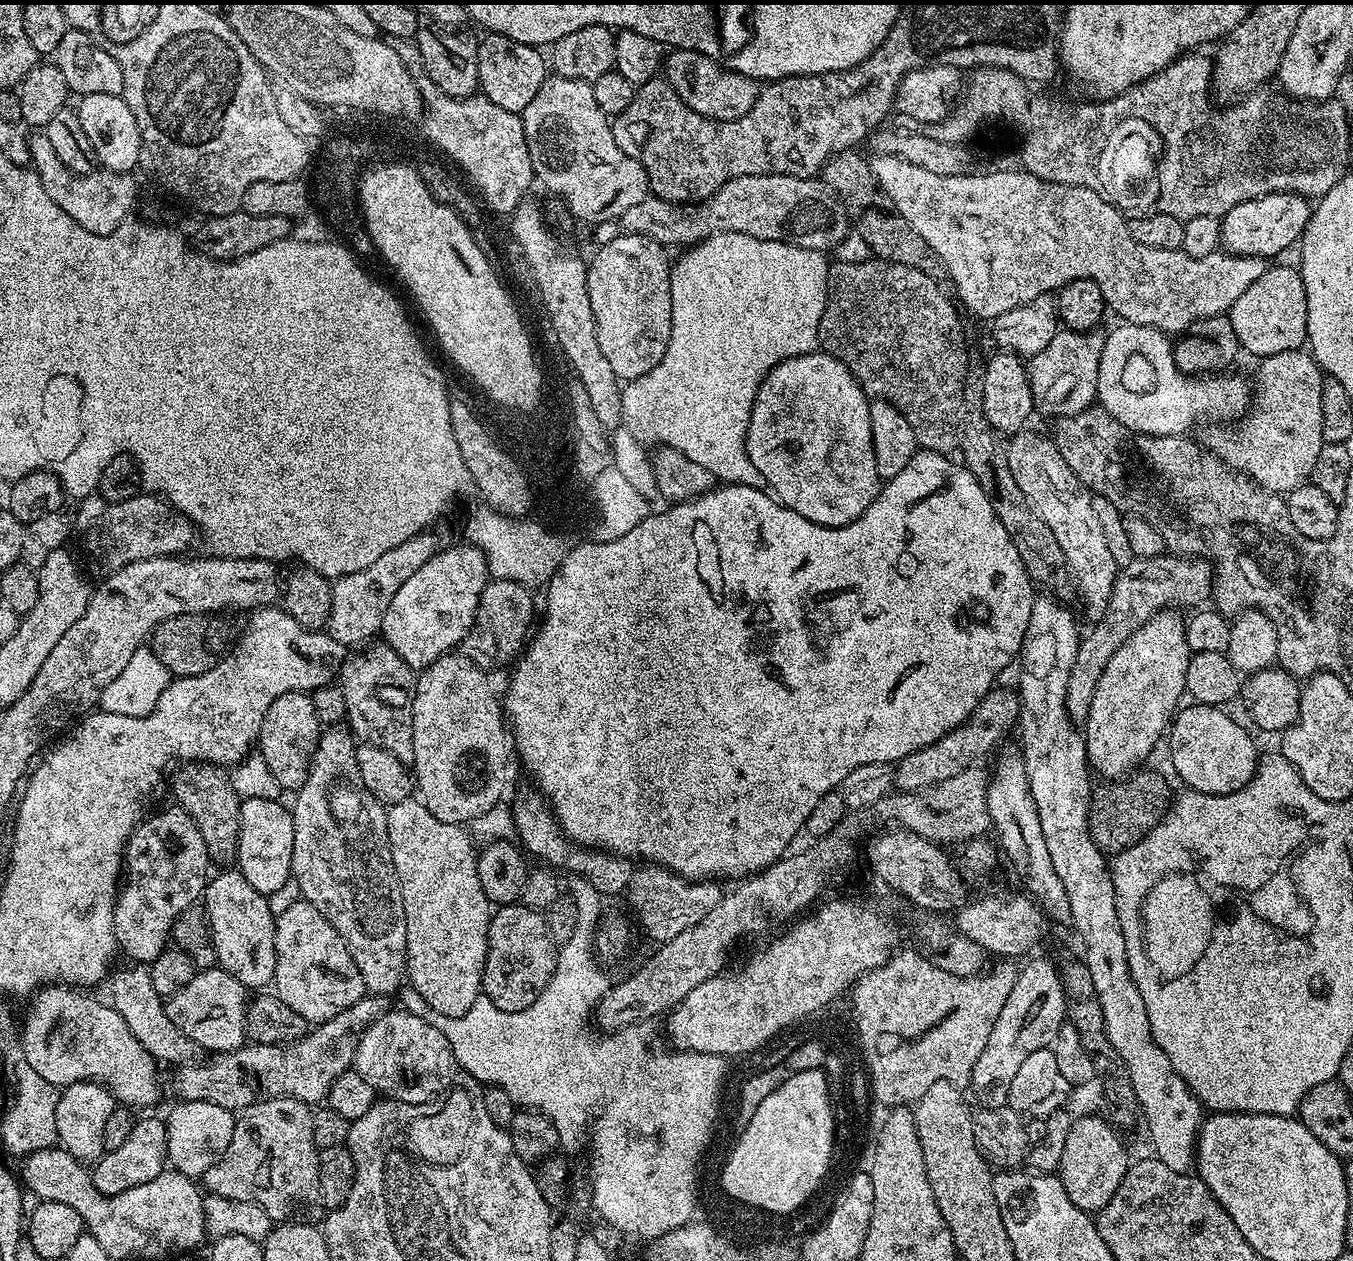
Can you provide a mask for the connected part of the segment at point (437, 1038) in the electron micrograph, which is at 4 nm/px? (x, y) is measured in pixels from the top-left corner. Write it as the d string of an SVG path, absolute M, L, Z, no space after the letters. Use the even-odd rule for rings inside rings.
M386 1010L360 1036L356 1047L354 1070L376 1088L381 1097L397 1100L403 1104L428 1104L452 1080L452 1068L457 1067L450 1042L446 1042L446 1034L438 1030L438 1026L430 1026L420 1016L403 1010Z

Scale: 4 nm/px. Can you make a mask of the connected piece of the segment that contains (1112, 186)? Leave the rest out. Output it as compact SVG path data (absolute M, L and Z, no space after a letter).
M1130 118L1116 124L1100 153L1099 186L1105 199L1126 214L1151 211L1160 192L1159 164L1162 155L1162 138L1148 122Z

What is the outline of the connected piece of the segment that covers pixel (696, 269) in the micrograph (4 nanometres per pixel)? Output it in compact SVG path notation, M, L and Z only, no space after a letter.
M719 232L708 237L707 240L700 241L695 246L689 247L685 252L688 253L677 264L675 261L671 265L672 329L670 330L670 342L666 346L666 354L662 358L662 362L658 362L658 366L654 366L654 370L650 370L650 374L642 374L642 378L627 381L623 385L624 424L641 442L684 452L686 458L698 462L698 466L706 466L706 470L710 470L710 474L714 474L717 481L724 484L741 484L742 486L758 488L762 484L760 475L754 466L754 462L750 462L750 458L746 454L746 434L754 406L754 398L758 394L761 382L766 378L766 374L771 368L778 366L784 360L817 351L820 343L818 326L821 322L824 304L828 300L828 265L830 262L827 255L820 251L806 250L804 247L774 242L773 240L750 238L746 234L738 234L737 232Z

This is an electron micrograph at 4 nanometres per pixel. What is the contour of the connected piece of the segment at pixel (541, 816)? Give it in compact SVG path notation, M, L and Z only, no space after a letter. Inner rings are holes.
M527 787L518 789L516 797L510 800L510 811L514 818L519 847L529 857L537 856L540 862L547 865L549 869L565 868L565 873L580 876L586 882L590 882L590 886L594 886L594 890L598 890L601 897L616 896L619 892L621 895L627 889L632 877L633 861L625 860L622 856L613 856L610 852L602 852L595 848L582 848L575 844L556 821L552 805L545 800L544 795L535 787Z

